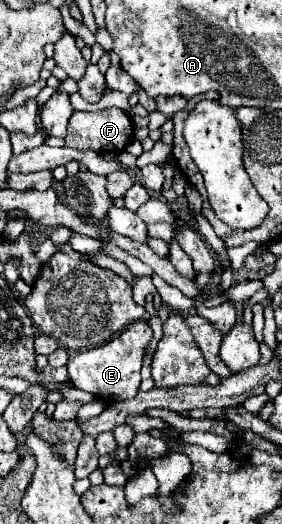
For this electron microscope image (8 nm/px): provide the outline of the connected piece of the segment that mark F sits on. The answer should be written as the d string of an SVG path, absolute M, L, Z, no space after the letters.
M119 108L99 112L73 112L65 136L69 148L87 152L121 152L131 142L133 122Z

